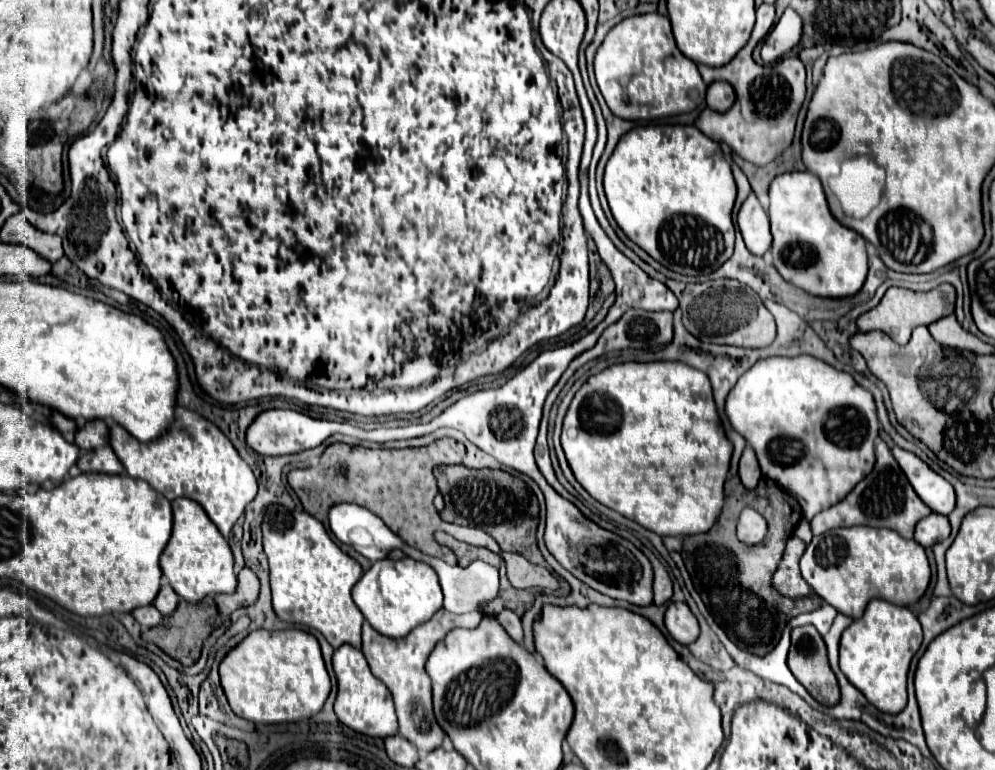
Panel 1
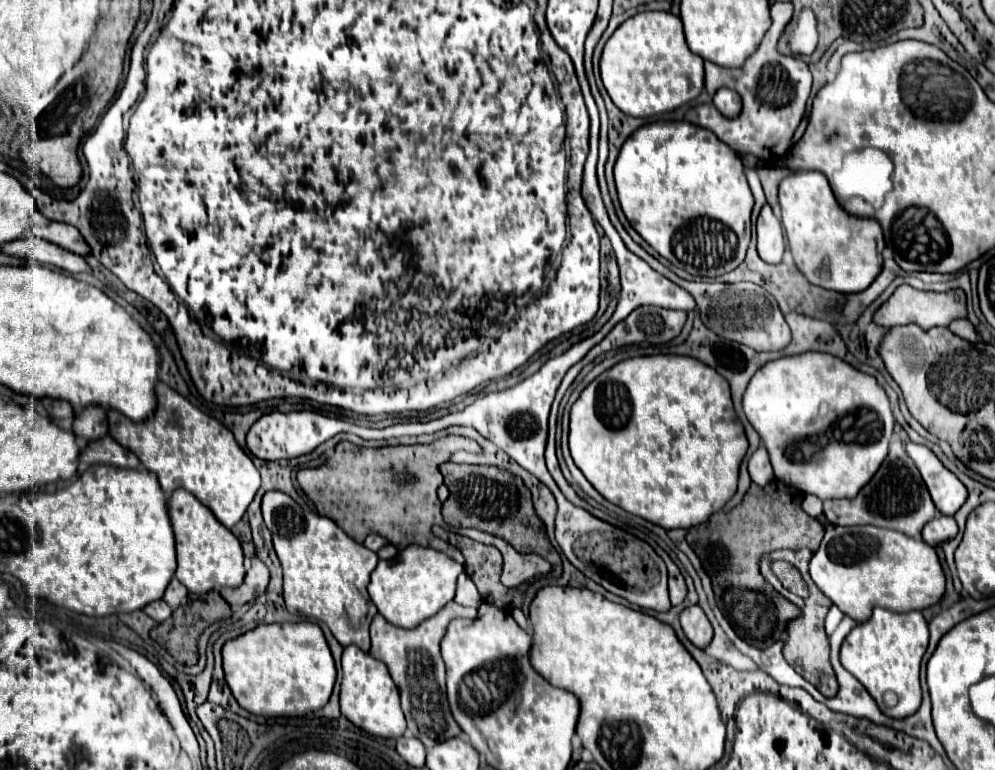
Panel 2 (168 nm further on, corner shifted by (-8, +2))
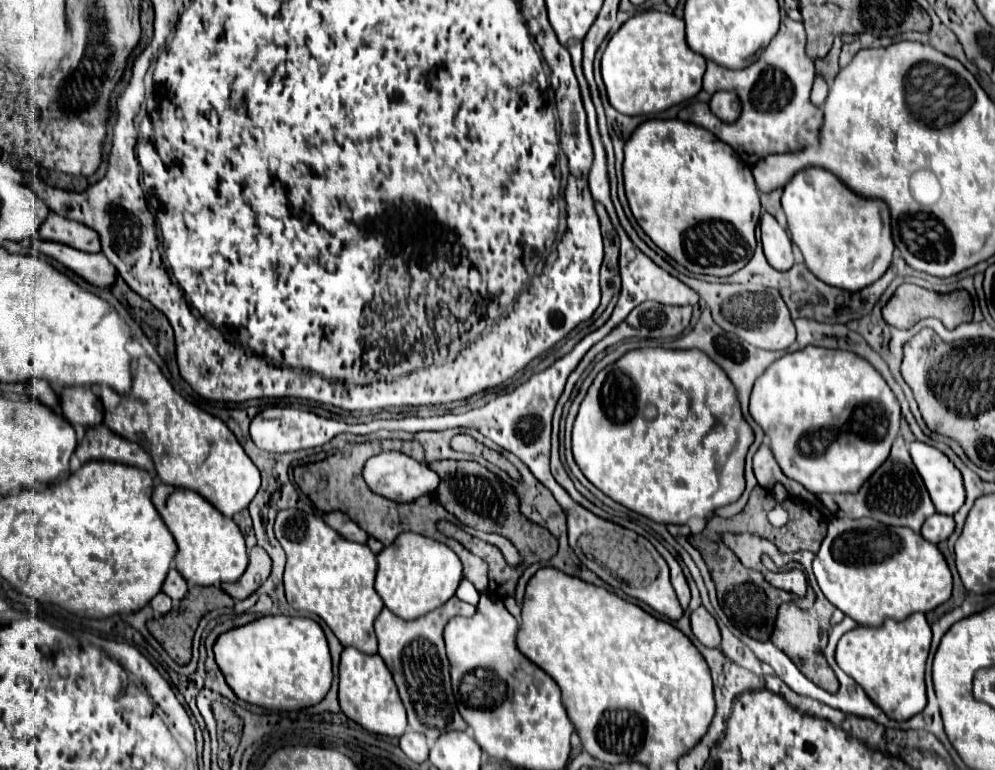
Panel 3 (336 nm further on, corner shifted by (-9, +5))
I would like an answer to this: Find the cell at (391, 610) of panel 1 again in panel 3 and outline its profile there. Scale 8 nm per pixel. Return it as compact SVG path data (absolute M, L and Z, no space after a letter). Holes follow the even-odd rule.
M401 533L377 555L377 565L375 591L383 599L385 607L405 621L419 619L441 607L455 595L457 585L463 579L459 557L447 545L417 533Z

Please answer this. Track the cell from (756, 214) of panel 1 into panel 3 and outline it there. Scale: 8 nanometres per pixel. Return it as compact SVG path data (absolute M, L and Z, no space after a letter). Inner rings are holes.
M771 213L761 215L761 243L771 267L787 271L793 265L793 243Z

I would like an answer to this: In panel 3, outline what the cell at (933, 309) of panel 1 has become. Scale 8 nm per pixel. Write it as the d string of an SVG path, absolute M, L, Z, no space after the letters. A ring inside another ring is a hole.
M903 283L897 287L895 295L889 299L889 303L883 307L883 319L897 327L897 329L909 329L913 327L919 319L927 319L927 317L937 317L947 329L955 329L957 325L961 325L963 321L971 321L973 317L973 301L971 295L967 291L953 291L953 293L935 293L917 285L909 285Z

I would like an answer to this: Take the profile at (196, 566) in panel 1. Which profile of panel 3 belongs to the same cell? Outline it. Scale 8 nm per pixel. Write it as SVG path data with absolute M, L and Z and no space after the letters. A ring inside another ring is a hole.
M155 485L153 505L177 541L175 569L187 583L193 585L221 585L223 581L237 581L247 569L248 554L245 539L233 519L223 517L209 501L203 501L195 491L173 485Z

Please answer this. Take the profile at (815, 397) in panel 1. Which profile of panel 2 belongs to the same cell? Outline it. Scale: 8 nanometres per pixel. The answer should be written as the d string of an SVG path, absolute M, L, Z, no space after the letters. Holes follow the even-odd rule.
M804 352L764 364L744 392L744 414L760 434L776 478L786 486L816 494L820 500L854 498L888 456L888 442L894 430L888 396L876 378L824 352Z

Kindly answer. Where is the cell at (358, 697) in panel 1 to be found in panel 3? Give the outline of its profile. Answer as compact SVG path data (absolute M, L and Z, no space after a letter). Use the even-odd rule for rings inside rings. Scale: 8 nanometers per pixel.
M353 647L343 649L339 665L339 705L349 719L353 719L371 733L401 737L407 729L407 717L395 681L379 655L367 655Z

